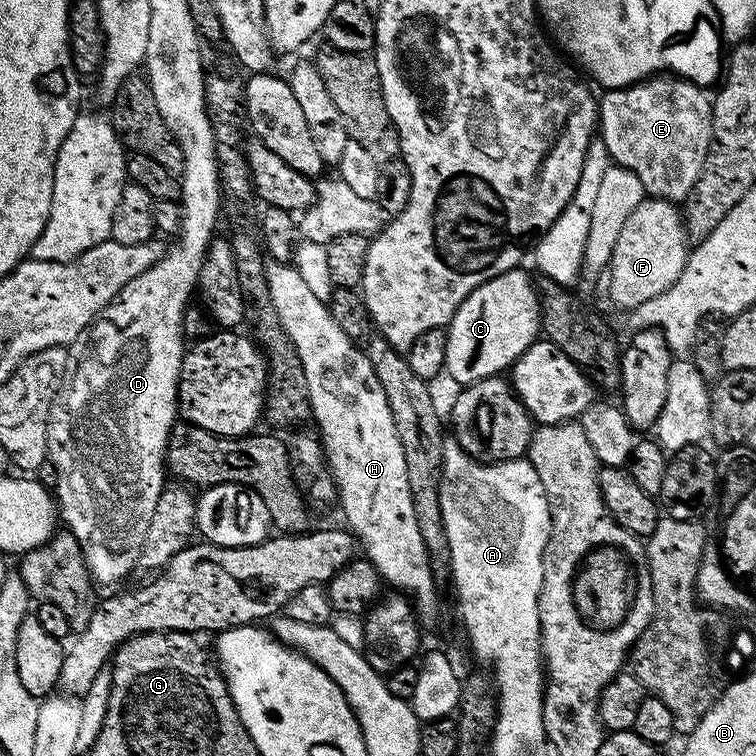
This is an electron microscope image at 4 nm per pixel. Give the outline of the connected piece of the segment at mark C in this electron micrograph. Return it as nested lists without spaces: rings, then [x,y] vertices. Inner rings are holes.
[[[512,268],[509,272],[498,274],[475,288],[458,306],[458,310],[452,316],[452,323],[446,328],[448,341],[444,367],[447,375],[452,375],[457,380],[457,385],[463,386],[511,369],[516,359],[541,335],[539,302],[533,277],[528,277],[520,268]]]

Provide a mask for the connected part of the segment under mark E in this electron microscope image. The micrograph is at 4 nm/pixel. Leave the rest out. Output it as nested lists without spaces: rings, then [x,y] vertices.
[[[657,74],[649,79],[641,80],[639,84],[632,84],[628,88],[610,88],[601,95],[598,100],[598,136],[604,141],[606,150],[612,164],[621,164],[626,170],[634,170],[634,174],[638,174],[645,193],[649,197],[657,200],[670,200],[673,202],[683,202],[688,199],[690,190],[694,186],[694,182],[698,182],[698,178],[702,174],[702,166],[706,162],[706,154],[710,150],[710,142],[712,141],[712,100],[710,99],[703,87],[698,84],[692,84],[688,80],[681,80],[679,76],[671,74]]]

